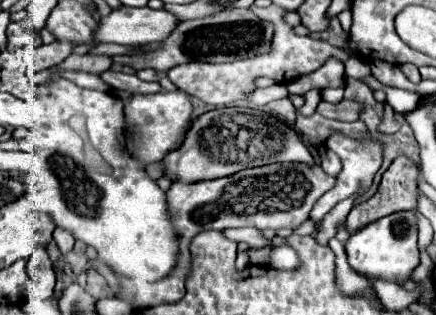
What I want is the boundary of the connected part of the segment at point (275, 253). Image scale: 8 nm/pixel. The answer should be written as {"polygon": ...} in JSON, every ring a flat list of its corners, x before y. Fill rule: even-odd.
{"polygon":[[289,245,271,247,267,263,271,263,271,267,277,267,277,269,295,269,295,267,299,267,297,253]]}

